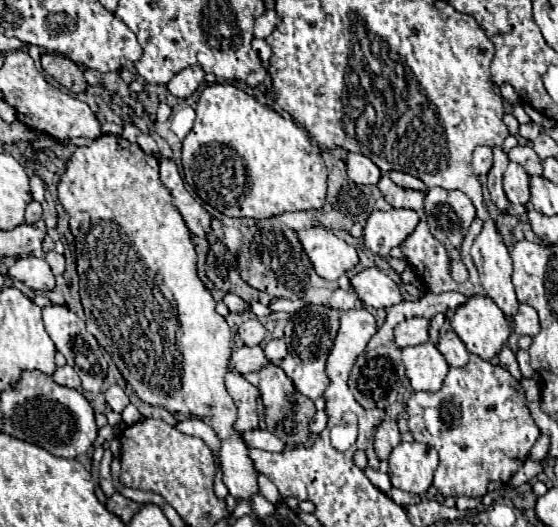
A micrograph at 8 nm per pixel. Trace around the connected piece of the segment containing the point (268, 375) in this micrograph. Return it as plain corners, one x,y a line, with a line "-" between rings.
269,363
259,371
261,383
259,383
259,391
261,391
261,401
265,405
265,421
267,421
267,429
277,435
279,439
283,439
287,445
291,447
299,447
305,445
307,439
311,437
309,431
309,423
313,421
315,415
315,403
311,399
305,399
305,395
301,395
295,387
293,381
285,375
285,371
281,371
281,367

